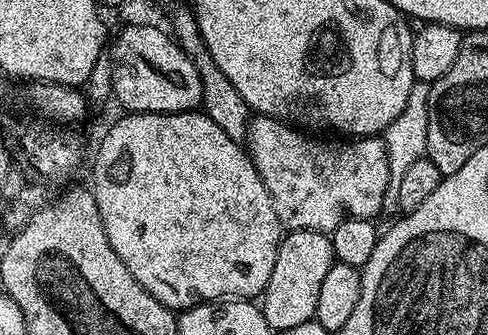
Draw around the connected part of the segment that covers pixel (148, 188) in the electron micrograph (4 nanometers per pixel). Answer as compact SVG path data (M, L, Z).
M175 111L174 113L128 113L123 116L104 135L100 148L96 151L96 160L92 163L92 183L90 190L94 201L98 205L98 213L102 217L102 225L114 253L122 257L122 265L134 273L134 277L146 288L150 294L162 305L171 307L173 312L179 313L189 307L197 307L200 303L209 301L244 301L249 297L256 297L264 290L270 281L270 273L274 273L274 261L280 248L282 228L280 219L272 204L270 193L252 164L252 156L237 140L226 137L210 117L195 111Z

